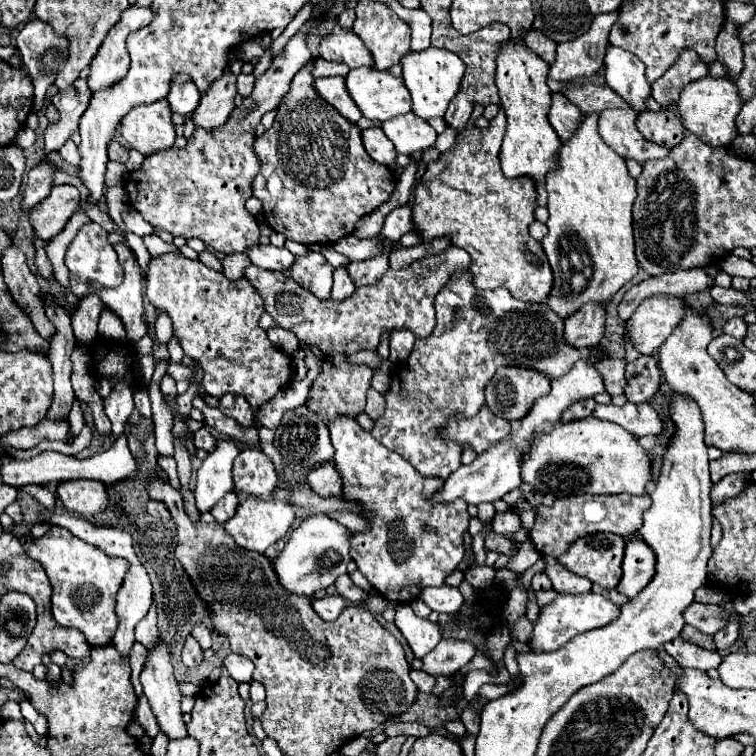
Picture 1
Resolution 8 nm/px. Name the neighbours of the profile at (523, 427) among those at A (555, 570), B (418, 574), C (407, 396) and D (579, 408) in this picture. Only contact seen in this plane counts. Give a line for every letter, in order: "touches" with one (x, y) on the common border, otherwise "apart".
A: apart
B: touches (447, 502)
C: touches (572, 364)
D: touches (572, 404)

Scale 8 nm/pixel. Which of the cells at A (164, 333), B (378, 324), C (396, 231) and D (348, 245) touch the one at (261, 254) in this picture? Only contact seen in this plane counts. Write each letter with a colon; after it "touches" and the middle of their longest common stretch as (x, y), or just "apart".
A: apart
B: touches (266, 268)
C: apart
D: apart

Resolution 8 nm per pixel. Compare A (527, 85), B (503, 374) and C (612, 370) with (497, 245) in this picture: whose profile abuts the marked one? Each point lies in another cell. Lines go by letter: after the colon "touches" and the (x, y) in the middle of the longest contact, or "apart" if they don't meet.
A: touches (499, 157)
B: apart
C: apart

